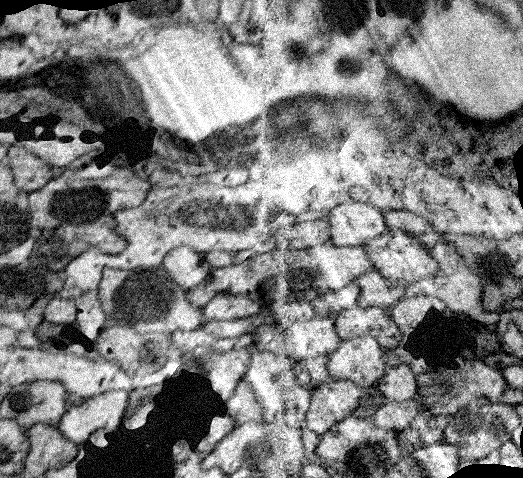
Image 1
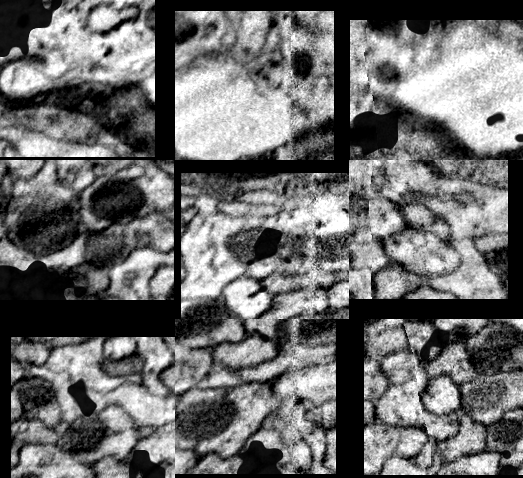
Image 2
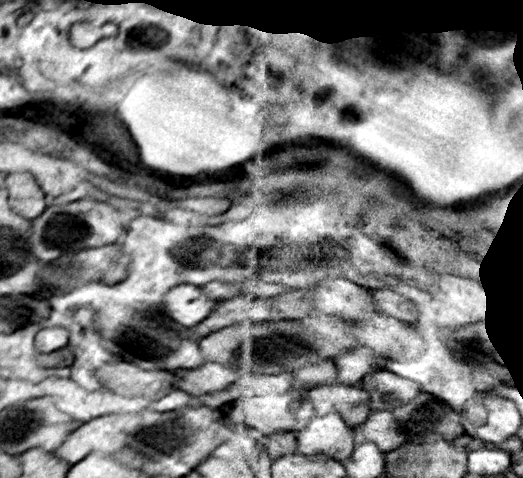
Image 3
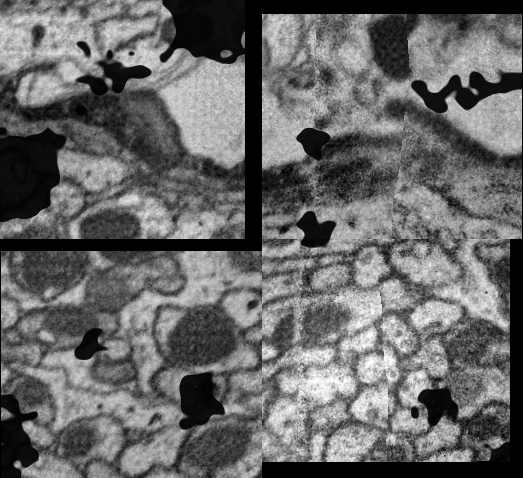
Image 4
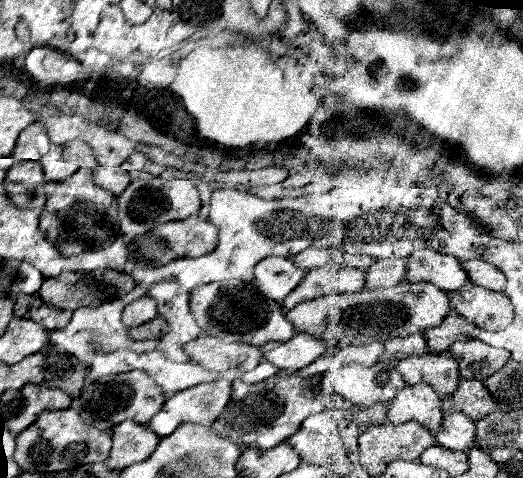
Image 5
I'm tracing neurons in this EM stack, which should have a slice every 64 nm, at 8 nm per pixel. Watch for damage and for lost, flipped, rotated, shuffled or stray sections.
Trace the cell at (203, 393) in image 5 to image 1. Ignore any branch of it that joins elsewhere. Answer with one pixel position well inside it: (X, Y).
(105, 411)

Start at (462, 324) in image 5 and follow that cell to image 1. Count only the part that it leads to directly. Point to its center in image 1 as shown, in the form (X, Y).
(376, 292)

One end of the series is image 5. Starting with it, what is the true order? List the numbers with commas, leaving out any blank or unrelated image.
5, 3, 2, 4, 1

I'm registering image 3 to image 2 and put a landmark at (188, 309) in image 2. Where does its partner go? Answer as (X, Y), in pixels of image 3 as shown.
(125, 312)

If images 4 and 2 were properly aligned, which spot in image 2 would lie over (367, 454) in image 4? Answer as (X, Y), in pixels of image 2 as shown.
(391, 454)

